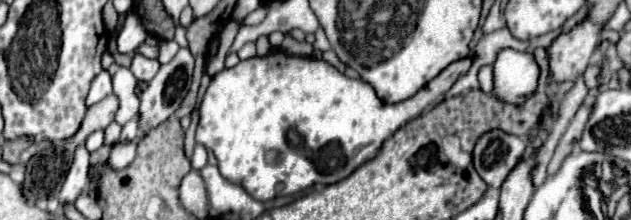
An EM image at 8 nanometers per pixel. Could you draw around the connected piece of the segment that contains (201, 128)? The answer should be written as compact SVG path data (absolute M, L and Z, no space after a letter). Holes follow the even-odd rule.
M276 47L266 57L256 55L244 59L236 67L224 69L212 77L204 101L200 103L196 143L204 145L208 151L216 155L220 175L226 181L240 185L256 201L272 201L276 197L294 195L318 183L338 183L350 177L360 165L374 159L382 149L382 143L390 135L394 135L404 123L418 117L430 105L440 101L440 97L446 95L450 87L462 75L468 73L470 65L470 57L458 59L452 65L448 65L440 75L436 75L426 87L422 87L414 97L396 105L386 105L376 97L374 89L366 81L346 77L324 59L296 57ZM268 151L274 151L280 159L266 159Z

